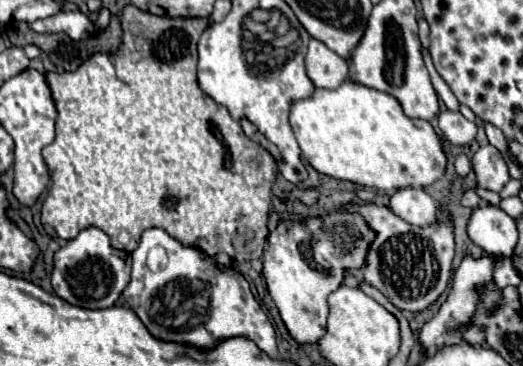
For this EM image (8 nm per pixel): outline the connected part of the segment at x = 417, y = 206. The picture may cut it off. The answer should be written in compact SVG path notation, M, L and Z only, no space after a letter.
M402 188L390 198L390 208L402 220L426 228L436 222L438 202L422 188Z

